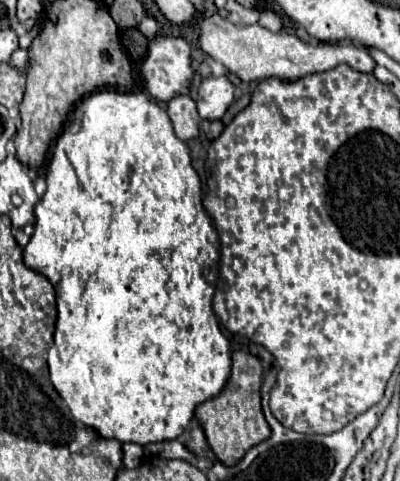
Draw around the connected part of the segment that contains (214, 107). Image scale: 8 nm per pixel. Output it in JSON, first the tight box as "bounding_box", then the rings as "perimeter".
{"bounding_box":[196,75,236,121],"perimeter":[[[212,75],[202,79],[198,89],[198,101],[196,101],[200,119],[206,119],[206,121],[222,119],[226,109],[234,103],[234,91],[236,87],[226,75],[222,77]]]}

